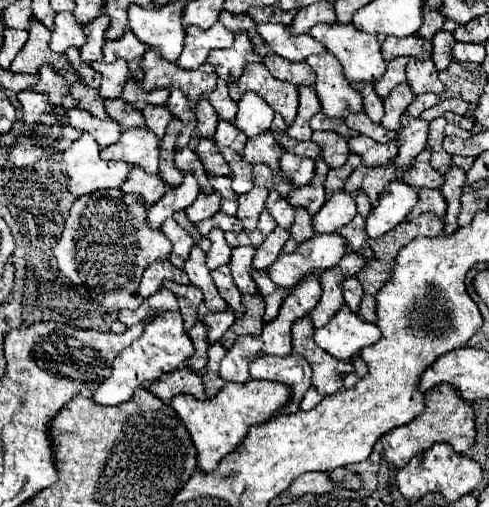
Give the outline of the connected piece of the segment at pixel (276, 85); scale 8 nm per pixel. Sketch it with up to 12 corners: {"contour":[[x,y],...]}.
{"contour":[[252,63],[230,85],[238,101],[248,91],[264,97],[288,127],[298,109],[298,89]]}

